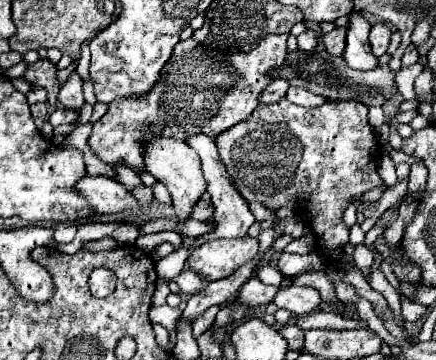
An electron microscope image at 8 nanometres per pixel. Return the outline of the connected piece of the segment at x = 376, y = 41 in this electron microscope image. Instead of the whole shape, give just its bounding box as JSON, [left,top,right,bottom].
[370,24,390,56]

